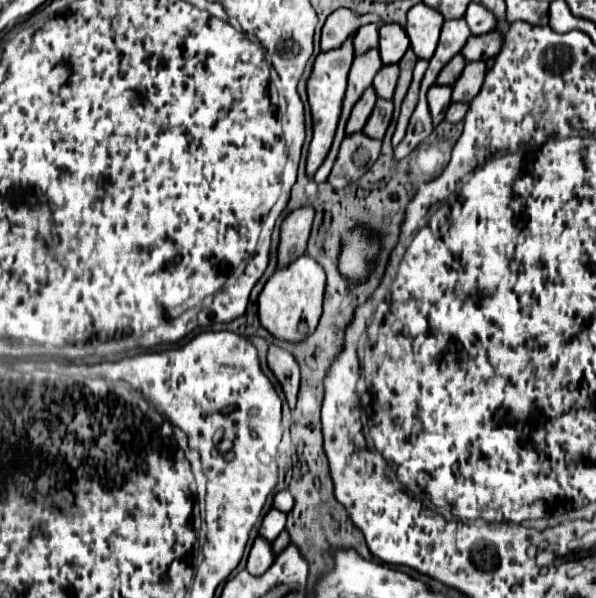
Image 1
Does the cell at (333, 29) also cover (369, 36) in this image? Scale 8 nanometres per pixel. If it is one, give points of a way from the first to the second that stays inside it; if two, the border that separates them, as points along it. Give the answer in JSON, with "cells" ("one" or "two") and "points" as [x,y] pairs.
{"cells":"two","points":[[354,34],[356,34],[356,32],[360,28],[363,28],[363,25],[368,25],[369,23],[376,23],[379,25]]}

